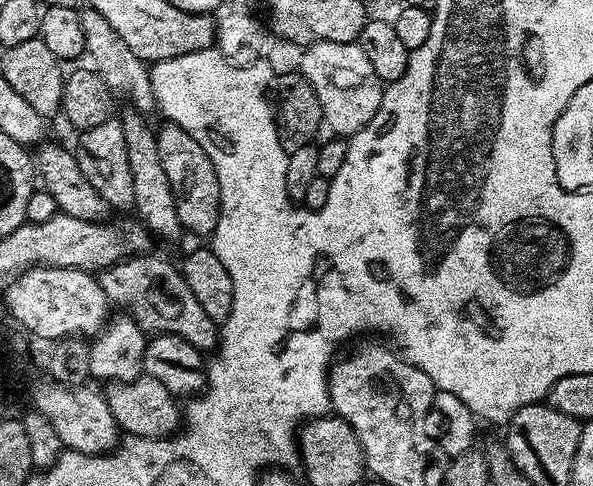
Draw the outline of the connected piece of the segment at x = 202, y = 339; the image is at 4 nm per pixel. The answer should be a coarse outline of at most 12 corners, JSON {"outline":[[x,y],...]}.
{"outline":[[131,255],[97,274],[107,302],[147,335],[213,350],[181,268]]}

